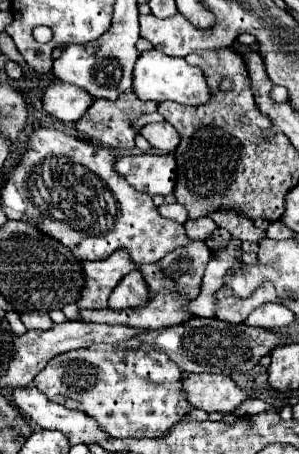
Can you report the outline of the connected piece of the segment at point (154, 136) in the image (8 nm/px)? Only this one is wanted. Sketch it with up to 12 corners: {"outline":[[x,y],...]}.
{"outline":[[169,122],[147,124],[141,134],[161,152],[175,152],[179,134]]}

